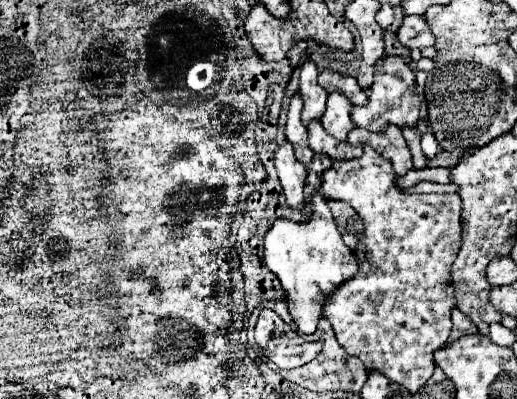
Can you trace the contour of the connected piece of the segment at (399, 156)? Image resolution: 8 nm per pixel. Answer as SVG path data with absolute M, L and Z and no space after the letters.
M389 126L383 134L373 134L373 132L355 128L349 134L349 142L353 146L361 144L361 146L375 148L375 152L379 152L385 160L391 160L397 176L405 176L413 168L411 152L409 152L407 142L405 142L405 138L397 126Z

